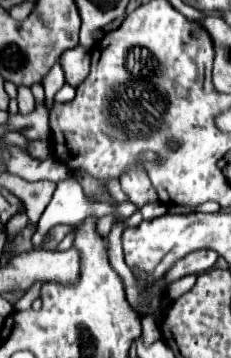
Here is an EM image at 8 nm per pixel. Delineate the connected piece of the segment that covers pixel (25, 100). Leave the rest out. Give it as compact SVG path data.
M18 88L18 112L20 114L30 114L34 110L34 96L28 88Z

